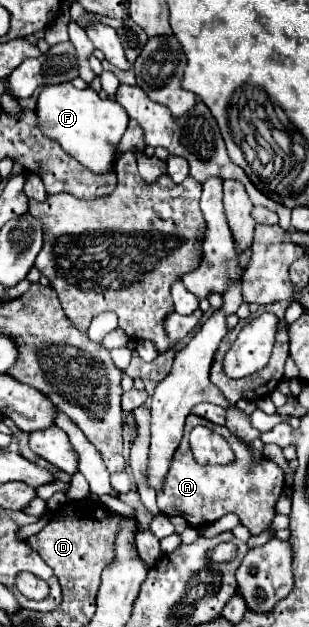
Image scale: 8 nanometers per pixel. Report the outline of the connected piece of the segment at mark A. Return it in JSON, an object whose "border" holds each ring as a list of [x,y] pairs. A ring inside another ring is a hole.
{"border":[[[188,414],[184,426],[184,436],[180,446],[176,448],[172,462],[170,462],[170,470],[166,474],[166,482],[164,488],[158,492],[158,508],[162,514],[166,516],[184,516],[188,520],[190,526],[198,528],[198,526],[206,526],[212,524],[214,520],[222,518],[224,514],[236,514],[240,518],[240,522],[252,532],[252,534],[260,534],[264,528],[270,526],[270,522],[276,516],[274,504],[280,498],[282,486],[284,486],[284,472],[278,464],[274,464],[272,460],[262,460],[254,472],[248,472],[246,466],[250,462],[250,454],[246,448],[246,442],[242,442],[238,436],[234,436],[226,426],[218,426],[212,424],[210,420],[196,416],[196,414]],[[194,426],[208,426],[210,430],[222,434],[236,460],[232,464],[224,464],[224,466],[202,466],[192,458],[192,450],[189,445],[190,430]]]}

